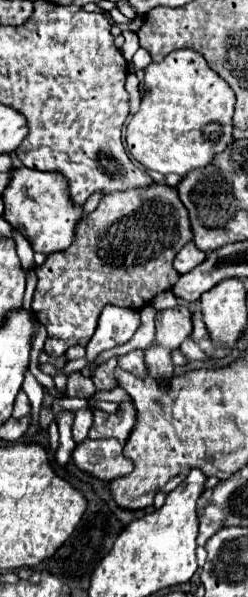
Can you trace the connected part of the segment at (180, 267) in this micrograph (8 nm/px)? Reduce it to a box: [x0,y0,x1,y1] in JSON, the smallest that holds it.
[173,242,205,274]

